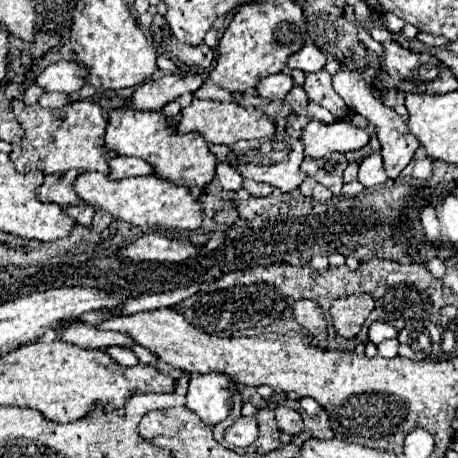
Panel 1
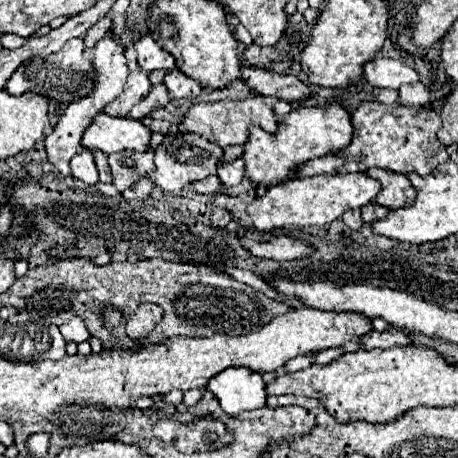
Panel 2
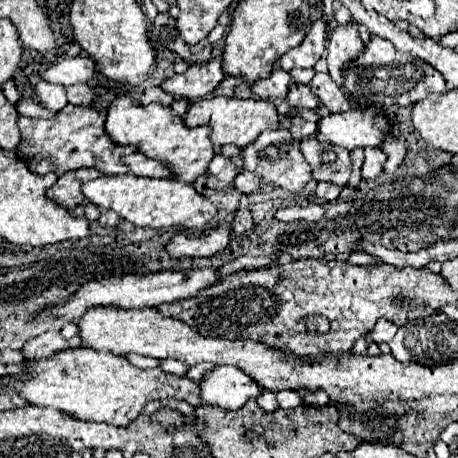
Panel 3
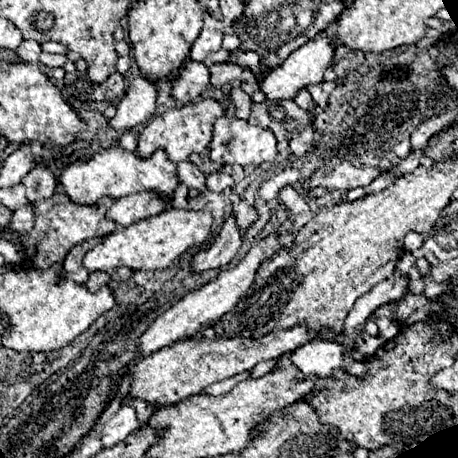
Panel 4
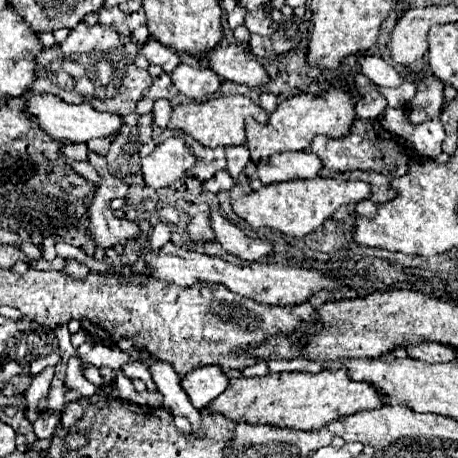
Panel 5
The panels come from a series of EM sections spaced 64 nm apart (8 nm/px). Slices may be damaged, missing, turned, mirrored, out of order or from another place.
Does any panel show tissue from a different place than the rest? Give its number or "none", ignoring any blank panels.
none

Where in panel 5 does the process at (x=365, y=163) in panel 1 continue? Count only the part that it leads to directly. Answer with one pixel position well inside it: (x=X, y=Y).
(x=77, y=152)

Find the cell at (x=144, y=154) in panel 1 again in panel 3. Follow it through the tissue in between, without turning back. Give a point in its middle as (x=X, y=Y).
(x=156, y=131)

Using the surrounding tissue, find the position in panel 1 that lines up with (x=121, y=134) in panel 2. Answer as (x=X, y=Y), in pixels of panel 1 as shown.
(x=336, y=134)

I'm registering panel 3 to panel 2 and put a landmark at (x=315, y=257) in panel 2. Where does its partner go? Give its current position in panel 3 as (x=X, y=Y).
(x=142, y=257)

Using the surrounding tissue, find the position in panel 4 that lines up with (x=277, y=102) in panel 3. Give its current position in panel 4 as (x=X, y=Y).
(x=209, y=94)

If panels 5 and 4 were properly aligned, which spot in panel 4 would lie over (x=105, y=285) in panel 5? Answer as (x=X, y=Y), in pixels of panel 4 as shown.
(x=364, y=217)

